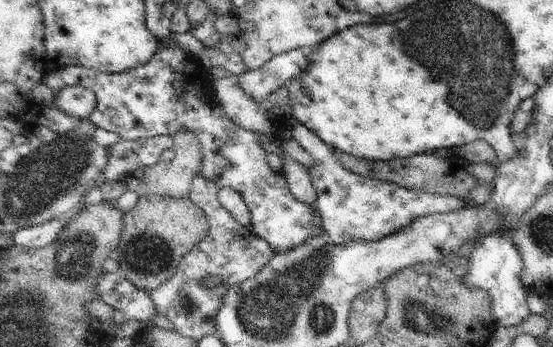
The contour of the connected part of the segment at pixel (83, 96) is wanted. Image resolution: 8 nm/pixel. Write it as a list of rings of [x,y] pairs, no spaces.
[[[74,85],[66,86],[57,93],[53,101],[53,108],[62,110],[69,116],[86,119],[94,111],[97,104],[97,95],[85,87]]]

